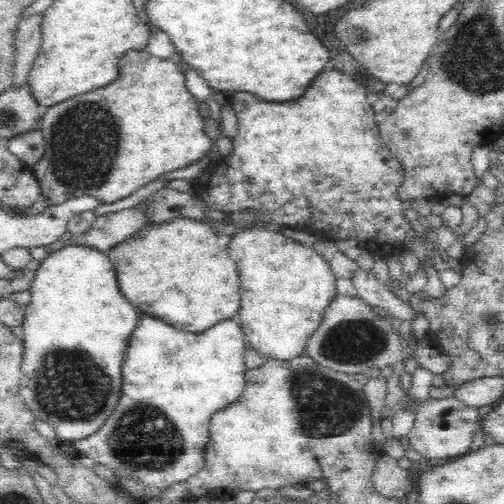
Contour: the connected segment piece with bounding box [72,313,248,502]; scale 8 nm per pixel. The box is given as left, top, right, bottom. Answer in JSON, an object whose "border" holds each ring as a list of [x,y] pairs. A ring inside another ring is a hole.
{"border":[[[140,313],[138,326],[136,326],[135,331],[132,333],[122,367],[122,394],[118,406],[116,406],[116,410],[114,410],[114,414],[108,416],[102,428],[99,428],[94,434],[91,434],[86,438],[73,441],[72,446],[75,447],[75,451],[80,460],[88,460],[89,458],[92,458],[95,464],[102,464],[102,466],[110,468],[115,478],[138,482],[138,485],[142,486],[142,489],[144,489],[142,496],[144,496],[145,502],[154,500],[154,498],[160,498],[162,492],[166,492],[170,486],[184,483],[188,477],[194,476],[197,472],[200,472],[200,469],[204,469],[204,456],[211,436],[210,422],[212,422],[212,416],[215,416],[217,411],[223,411],[224,408],[231,407],[236,402],[239,402],[242,394],[244,394],[246,385],[245,373],[248,369],[245,365],[244,356],[248,347],[241,326],[239,322],[234,319],[224,320],[222,323],[216,324],[215,327],[208,328],[208,331],[202,332],[202,334],[194,334],[193,332],[176,330],[173,326],[154,318],[153,316]]]}

